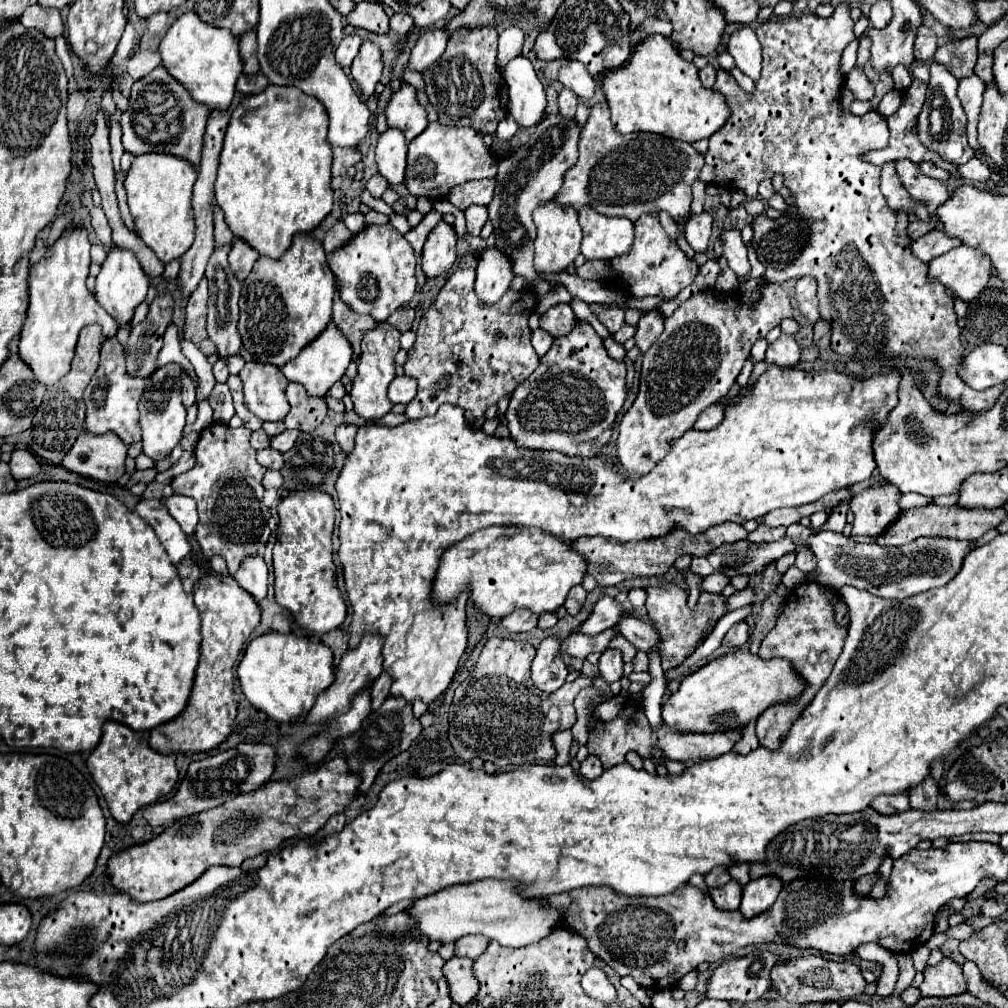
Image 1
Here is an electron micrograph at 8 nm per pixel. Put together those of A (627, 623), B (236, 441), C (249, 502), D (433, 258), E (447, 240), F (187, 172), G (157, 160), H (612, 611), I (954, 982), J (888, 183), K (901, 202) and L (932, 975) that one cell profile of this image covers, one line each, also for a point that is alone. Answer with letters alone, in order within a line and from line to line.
A
B C
D E
F G
H
I L
J K

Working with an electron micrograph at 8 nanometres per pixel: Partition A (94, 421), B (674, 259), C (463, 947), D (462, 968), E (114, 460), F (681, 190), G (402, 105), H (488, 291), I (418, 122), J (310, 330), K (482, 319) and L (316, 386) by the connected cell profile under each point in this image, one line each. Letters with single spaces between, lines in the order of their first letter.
A
B
C
D
E
F
G I
H
J
K
L

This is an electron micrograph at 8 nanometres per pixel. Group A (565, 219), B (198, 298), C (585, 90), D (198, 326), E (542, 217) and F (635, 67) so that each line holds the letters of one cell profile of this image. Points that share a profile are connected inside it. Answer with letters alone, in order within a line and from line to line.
A E
B D
C
F

